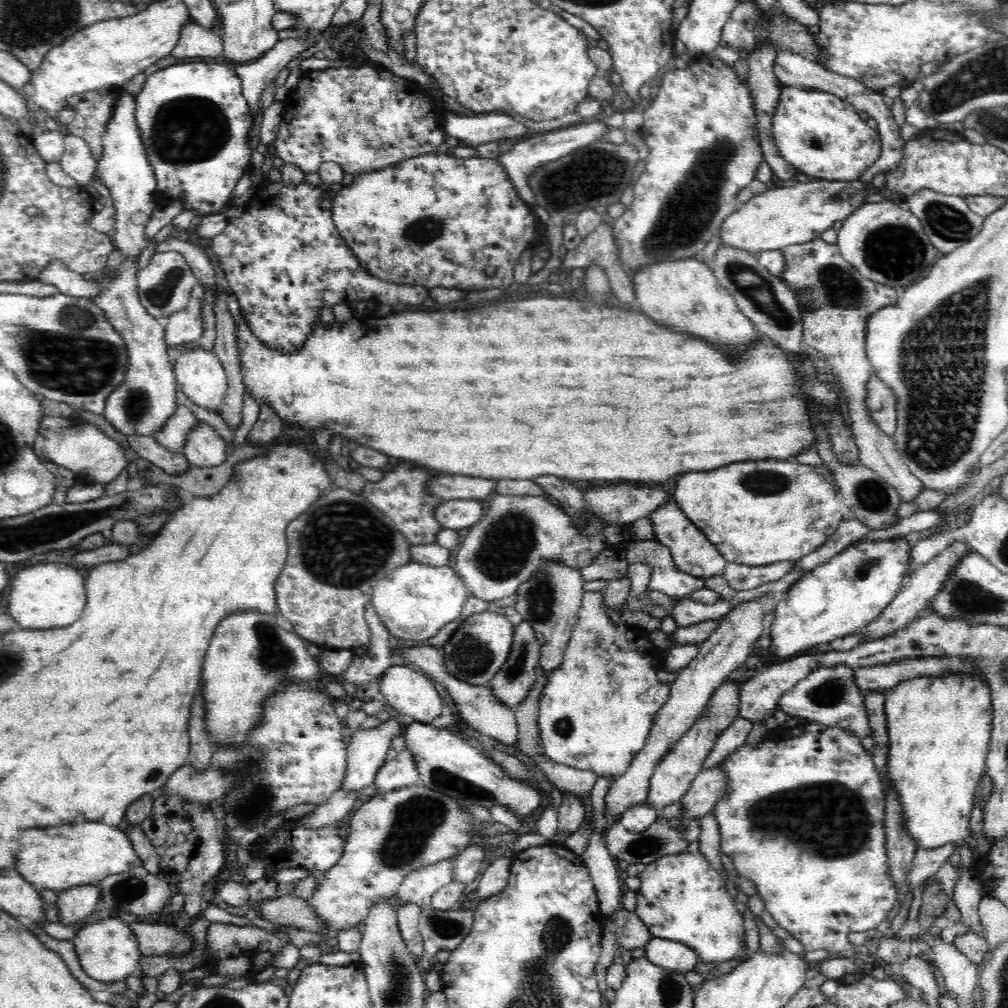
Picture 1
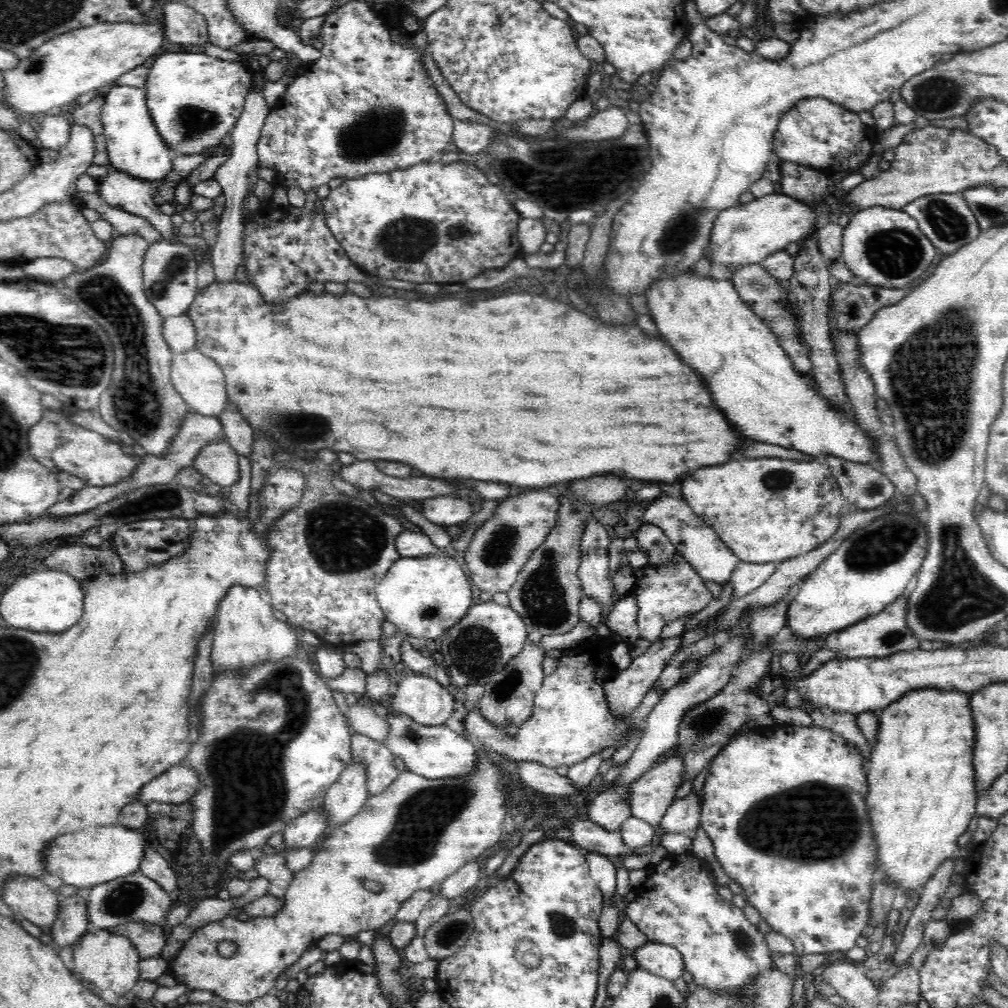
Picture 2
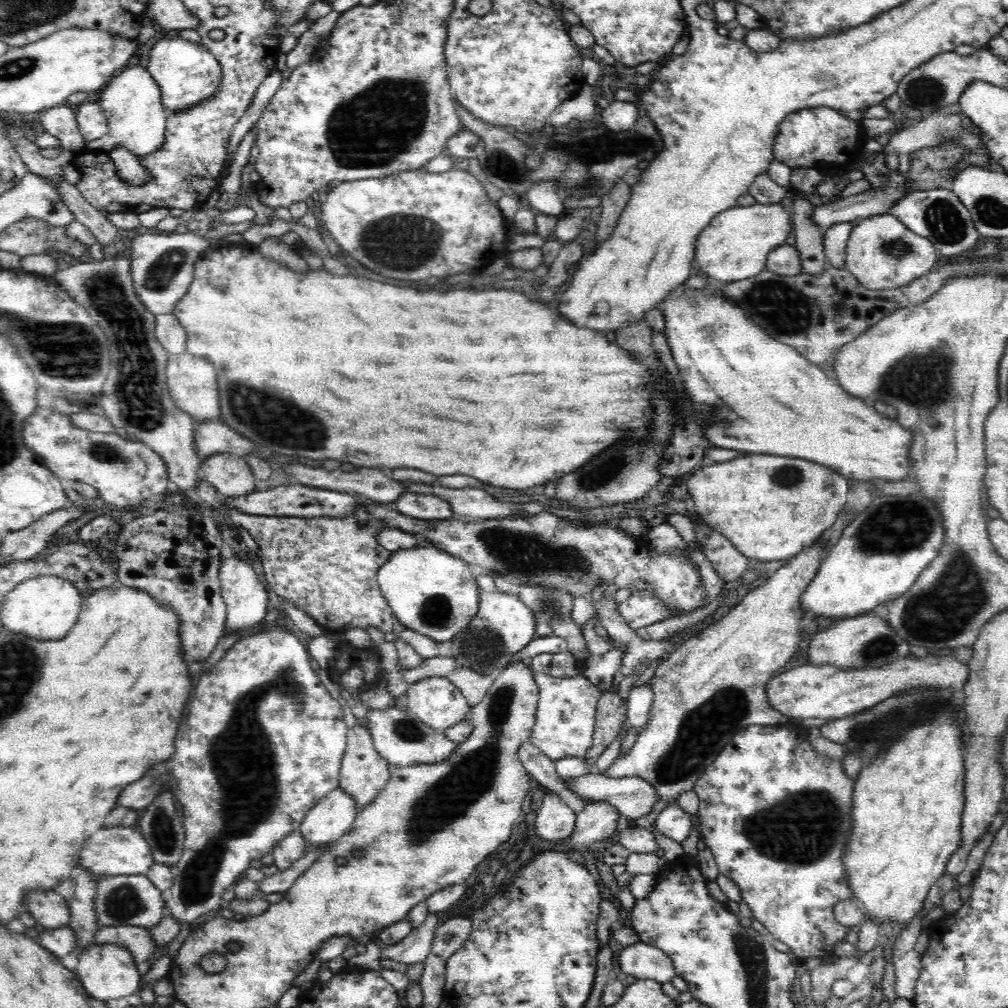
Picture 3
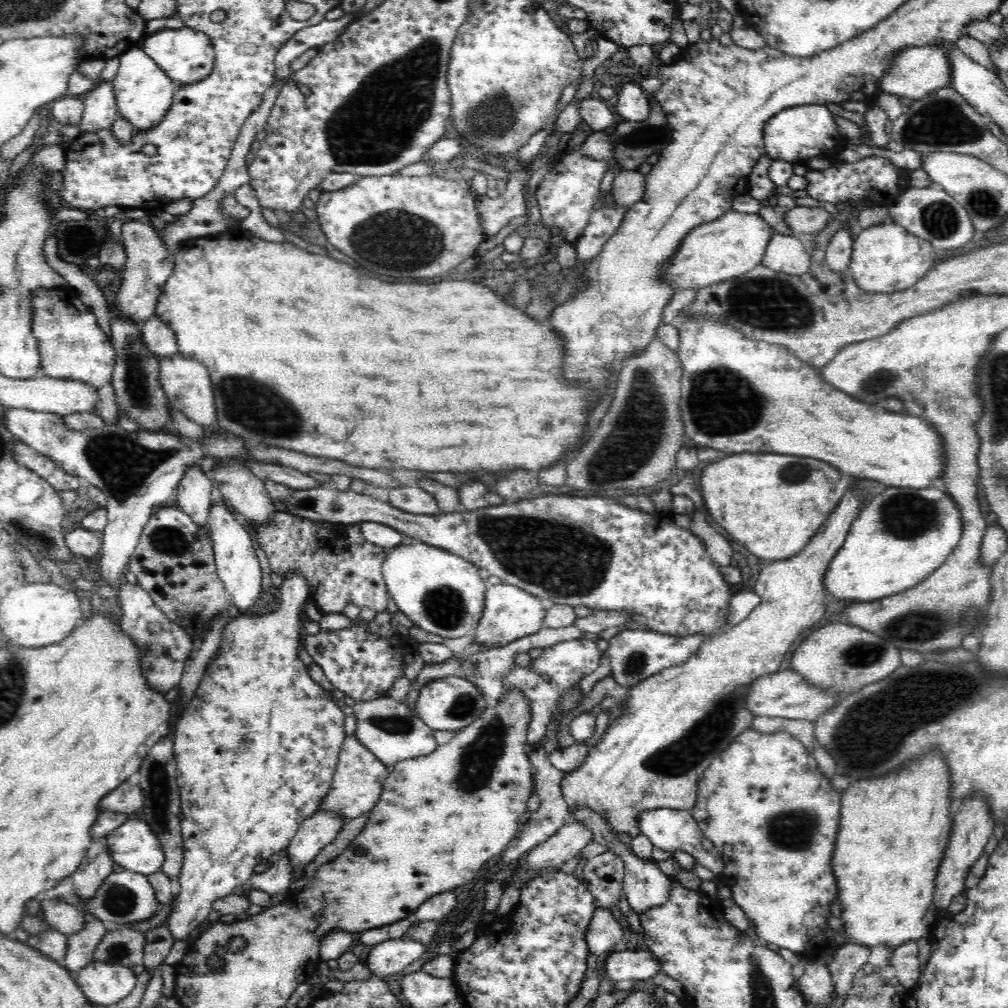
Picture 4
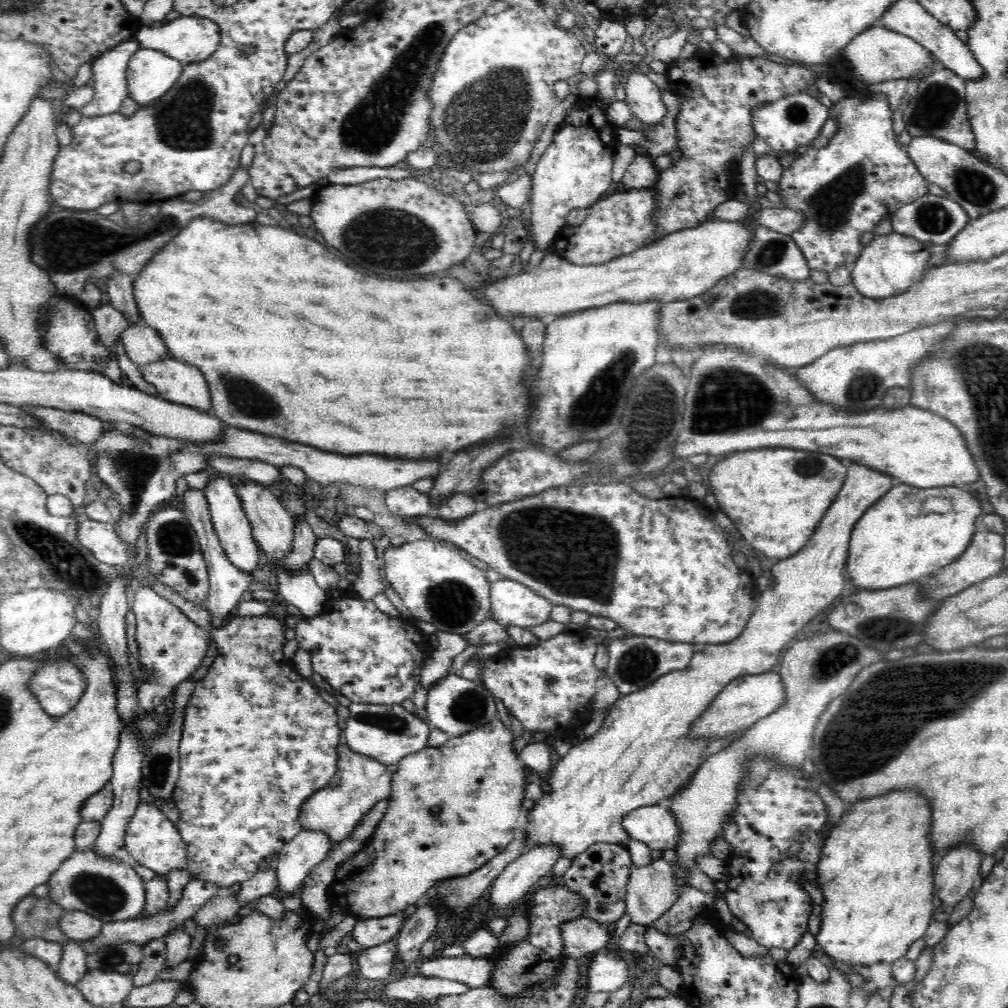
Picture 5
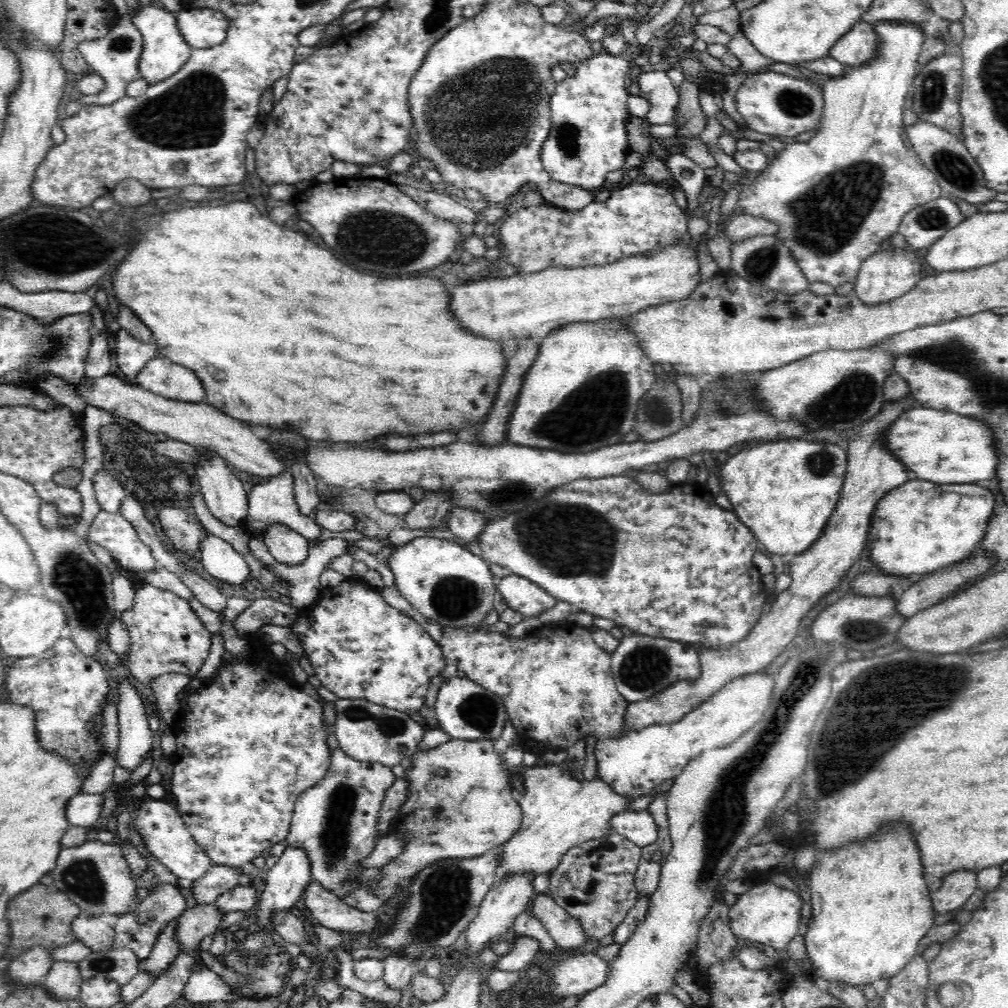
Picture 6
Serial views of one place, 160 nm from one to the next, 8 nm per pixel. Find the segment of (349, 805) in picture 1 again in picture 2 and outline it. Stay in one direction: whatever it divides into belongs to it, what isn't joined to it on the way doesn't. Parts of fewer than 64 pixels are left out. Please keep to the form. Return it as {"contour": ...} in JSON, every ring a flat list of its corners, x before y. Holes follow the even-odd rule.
{"contour":[[321,807,314,808,286,825,283,830,284,844,288,850,311,848,327,828,327,818]]}

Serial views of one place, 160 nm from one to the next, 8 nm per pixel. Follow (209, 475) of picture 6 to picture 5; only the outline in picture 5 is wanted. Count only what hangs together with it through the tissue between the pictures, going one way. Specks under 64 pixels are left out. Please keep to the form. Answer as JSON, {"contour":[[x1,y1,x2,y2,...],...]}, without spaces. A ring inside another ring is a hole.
{"contour":[[215,476,213,479,206,484,203,490,207,498,214,531,216,531,216,535,220,539,224,555,228,556,232,565,236,565,238,569,244,572,252,573,253,570,256,570,258,564,260,548,256,540,254,540,250,521,246,517,246,511,242,509,242,501,238,497,237,489,229,480]]}

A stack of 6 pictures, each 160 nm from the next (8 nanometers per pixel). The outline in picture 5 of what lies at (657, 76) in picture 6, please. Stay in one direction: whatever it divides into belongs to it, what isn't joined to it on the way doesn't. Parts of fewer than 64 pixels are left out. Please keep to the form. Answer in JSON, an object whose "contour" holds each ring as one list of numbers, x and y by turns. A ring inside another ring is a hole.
{"contour":[[632,73,626,80,625,101,630,105,633,116,645,124,662,122,666,116,666,107,662,101,662,91,646,75]]}

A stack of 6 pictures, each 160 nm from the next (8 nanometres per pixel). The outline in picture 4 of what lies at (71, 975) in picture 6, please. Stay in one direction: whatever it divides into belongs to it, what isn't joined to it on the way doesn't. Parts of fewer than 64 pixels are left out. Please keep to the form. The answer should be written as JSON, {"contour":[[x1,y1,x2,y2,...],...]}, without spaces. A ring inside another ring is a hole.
{"contour":[[84,912,84,915,86,915,84,930,74,932,68,937,67,953,62,960,62,966,68,971,80,971,94,962,94,951,108,931,98,917,92,916,89,912]]}

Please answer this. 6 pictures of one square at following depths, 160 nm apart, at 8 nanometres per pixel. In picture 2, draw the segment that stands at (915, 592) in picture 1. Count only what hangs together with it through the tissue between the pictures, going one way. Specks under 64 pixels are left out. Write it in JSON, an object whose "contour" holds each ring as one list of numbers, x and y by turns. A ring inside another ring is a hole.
{"contour":[[917,576,909,583,907,591,898,597,893,603,890,603,884,610,859,620,844,630,837,632,838,651,836,658,846,659,877,659,880,657,892,656,897,652,912,651,919,648,920,641,914,637,912,631,908,629,907,613,907,595,915,588]]}

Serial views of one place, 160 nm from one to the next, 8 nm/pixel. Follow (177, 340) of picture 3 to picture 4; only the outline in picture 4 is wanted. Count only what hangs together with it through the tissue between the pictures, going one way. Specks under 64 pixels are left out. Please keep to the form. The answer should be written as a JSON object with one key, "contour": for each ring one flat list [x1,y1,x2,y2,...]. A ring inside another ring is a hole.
{"contour":[[152,316,142,324,141,339,158,358,168,358,179,353,176,335,157,316]]}

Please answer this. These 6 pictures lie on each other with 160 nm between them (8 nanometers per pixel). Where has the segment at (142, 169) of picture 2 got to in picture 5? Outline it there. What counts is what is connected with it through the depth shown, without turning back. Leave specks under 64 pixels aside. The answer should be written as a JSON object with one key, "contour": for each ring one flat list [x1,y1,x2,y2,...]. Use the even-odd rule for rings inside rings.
{"contour":[[140,47,126,70,128,95,138,106,153,103,174,86,183,73,183,65,162,51]]}

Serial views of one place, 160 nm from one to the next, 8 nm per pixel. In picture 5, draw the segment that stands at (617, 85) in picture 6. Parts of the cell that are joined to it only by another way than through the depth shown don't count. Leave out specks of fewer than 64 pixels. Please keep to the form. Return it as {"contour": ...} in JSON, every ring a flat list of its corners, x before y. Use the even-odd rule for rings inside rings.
{"contour":[[600,69,594,74,597,95,575,103,557,127,553,141,540,156,533,174,531,205,531,228,537,249,546,250,566,216,574,208,592,206,612,184,613,151,616,148,615,126,606,119,606,108,616,101,616,73,614,69]]}

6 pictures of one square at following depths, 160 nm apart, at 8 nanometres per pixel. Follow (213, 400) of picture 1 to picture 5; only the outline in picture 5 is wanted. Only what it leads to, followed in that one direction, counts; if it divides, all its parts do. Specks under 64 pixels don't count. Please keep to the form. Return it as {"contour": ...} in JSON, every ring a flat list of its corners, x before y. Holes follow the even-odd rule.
{"contour":[[166,359,143,365,140,369,144,380,156,387,163,399,176,404,211,411,211,396,202,371,193,365]]}

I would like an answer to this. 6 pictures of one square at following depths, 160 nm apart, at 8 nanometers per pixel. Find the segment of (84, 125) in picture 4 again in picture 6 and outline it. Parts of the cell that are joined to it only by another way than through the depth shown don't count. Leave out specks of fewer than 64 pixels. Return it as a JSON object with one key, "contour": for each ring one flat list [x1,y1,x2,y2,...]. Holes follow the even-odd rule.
{"contour":[[128,12,120,17,117,24,114,25,106,36,101,39,89,40,79,46,80,52,86,63,92,67,102,79,106,86,104,90,96,94,82,95,80,102,83,105,109,105,126,96,125,88,140,77,138,71,138,62,142,56,144,41,142,33,135,27,131,21,132,15]]}

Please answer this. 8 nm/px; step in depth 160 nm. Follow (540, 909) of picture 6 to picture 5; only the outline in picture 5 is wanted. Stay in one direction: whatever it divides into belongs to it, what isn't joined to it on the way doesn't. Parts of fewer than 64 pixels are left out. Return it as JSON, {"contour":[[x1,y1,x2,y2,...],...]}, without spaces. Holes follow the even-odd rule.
{"contour":[[585,917,567,920,561,924,561,941,565,956,584,957,604,948,609,940,608,925]]}

